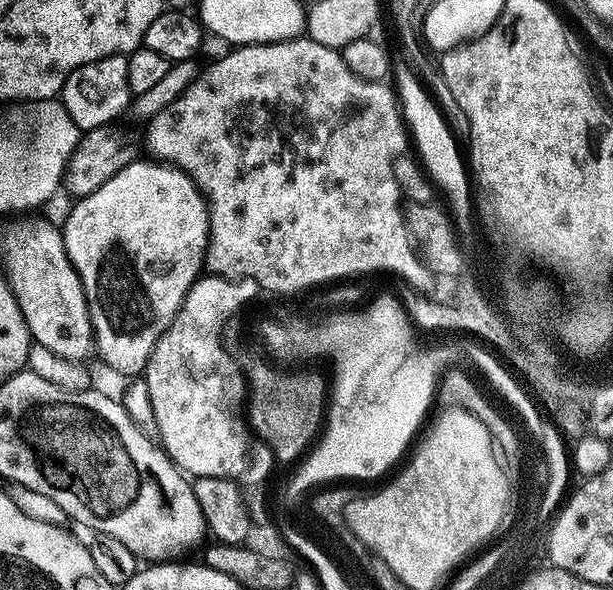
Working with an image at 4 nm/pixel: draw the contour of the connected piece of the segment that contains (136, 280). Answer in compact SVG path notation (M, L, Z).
M138 161L127 165L115 173L107 185L95 193L78 198L63 219L65 247L72 258L74 269L81 277L89 304L95 351L97 347L98 353L115 370L122 371L128 377L136 376L153 352L153 345L145 345L145 339L147 329L157 321L157 309L149 291L149 275L145 287L135 259L141 259L141 267L157 267L157 259L189 261L189 251L197 251L197 243L206 248L209 246L209 208L205 196L197 190L192 175L186 175L180 167L152 162Z

